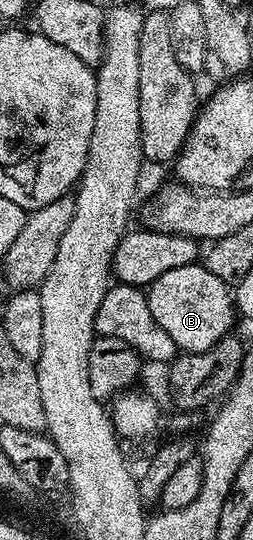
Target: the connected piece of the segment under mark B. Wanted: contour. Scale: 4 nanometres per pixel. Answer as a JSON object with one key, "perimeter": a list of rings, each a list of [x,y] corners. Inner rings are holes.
{"perimeter":[[[203,263],[173,267],[173,271],[165,271],[165,275],[146,286],[145,292],[153,319],[169,331],[176,350],[183,353],[209,351],[209,347],[232,332],[231,324],[237,321],[237,310],[228,282],[217,279],[217,275],[213,275],[213,271],[209,271]]]}

